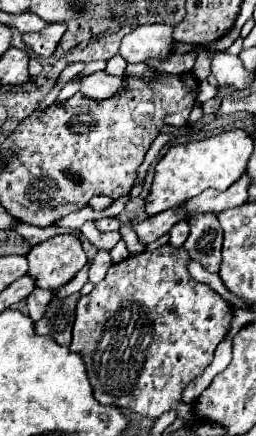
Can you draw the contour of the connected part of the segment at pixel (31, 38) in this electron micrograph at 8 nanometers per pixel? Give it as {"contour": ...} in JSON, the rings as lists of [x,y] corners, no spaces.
{"contour":[[[53,22],[53,24],[47,24],[47,28],[43,28],[41,32],[23,34],[23,44],[29,50],[33,50],[37,56],[47,58],[55,52],[63,34],[65,34],[65,24],[63,22]]]}

